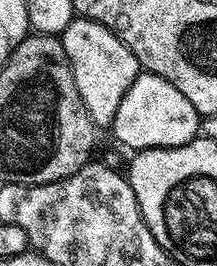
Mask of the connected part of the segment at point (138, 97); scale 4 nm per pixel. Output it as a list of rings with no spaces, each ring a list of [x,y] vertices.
[[[142,71],[135,78],[133,85],[123,94],[123,102],[119,102],[119,110],[115,110],[115,118],[111,125],[111,133],[129,150],[142,148],[174,148],[191,142],[199,132],[199,113],[171,82],[159,78],[155,74]]]

